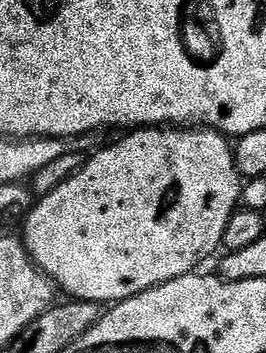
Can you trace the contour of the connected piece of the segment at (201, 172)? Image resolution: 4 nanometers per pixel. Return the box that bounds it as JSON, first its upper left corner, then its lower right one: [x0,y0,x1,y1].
[22,126,242,306]

